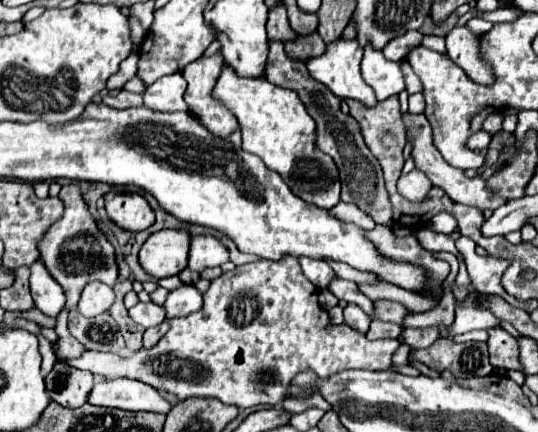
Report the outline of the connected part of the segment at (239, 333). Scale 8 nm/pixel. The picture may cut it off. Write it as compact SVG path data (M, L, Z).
M260 259L260 261L254 261L254 263L246 263L246 265L240 265L228 273L222 273L218 279L212 281L210 289L204 293L204 307L198 311L198 313L192 313L188 317L180 317L180 319L172 319L170 321L170 331L150 349L142 347L134 353L130 353L128 357L120 357L116 353L100 353L100 351L86 351L82 357L78 359L72 359L68 361L72 367L78 367L78 369L86 369L86 371L92 371L94 375L98 377L130 377L130 379L138 379L142 383L148 383L152 385L154 389L158 389L172 405L182 401L182 399L188 399L188 397L218 397L220 401L228 403L228 405L236 405L240 409L246 409L246 407L254 407L254 405L278 405L282 403L282 399L288 395L288 389L290 389L290 383L292 379L296 377L296 373L302 373L306 369L312 369L320 379L328 379L340 371L346 371L346 369L370 369L370 371L384 371L384 369L390 369L392 367L392 355L396 353L396 349L400 347L400 341L398 339L378 339L378 341L370 341L366 339L364 333L358 333L354 331L352 327L348 327L346 323L342 325L334 325L330 323L328 319L328 313L322 309L322 305L318 303L318 293L320 289L312 287L312 283L308 283L308 279L304 277L304 273L300 271L300 265L298 265L298 259L280 259L280 263L276 261L268 261L268 259Z

